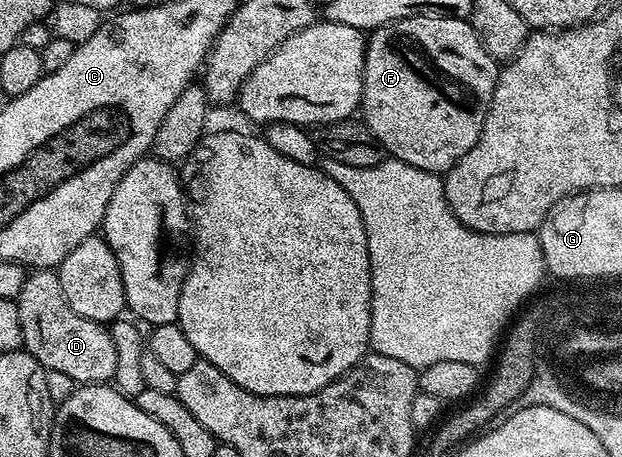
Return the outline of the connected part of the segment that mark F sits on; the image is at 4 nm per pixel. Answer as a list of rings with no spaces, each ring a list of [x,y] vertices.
[[[403,18],[396,20],[393,24],[384,24],[382,28],[374,28],[368,33],[365,42],[365,65],[363,66],[363,94],[361,95],[360,115],[363,123],[369,127],[369,133],[374,136],[377,143],[392,159],[402,160],[411,166],[419,166],[419,170],[444,174],[479,142],[479,134],[483,130],[483,122],[487,118],[487,110],[491,106],[491,98],[495,94],[497,85],[497,74],[499,71],[498,61],[493,59],[491,54],[481,45],[481,39],[475,34],[472,24],[468,19],[459,18]]]

